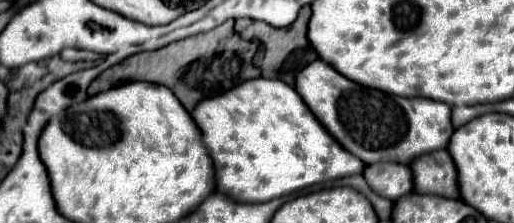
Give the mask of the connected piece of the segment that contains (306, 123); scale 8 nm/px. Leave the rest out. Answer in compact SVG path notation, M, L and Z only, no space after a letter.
M250 79L242 85L218 95L204 99L192 111L194 121L198 123L204 141L208 145L210 157L216 167L216 191L222 191L234 201L242 203L266 203L276 197L286 197L290 193L302 191L316 183L336 181L342 177L352 177L364 171L366 163L356 159L346 151L316 119L316 115L306 107L304 99L296 89L278 79Z

